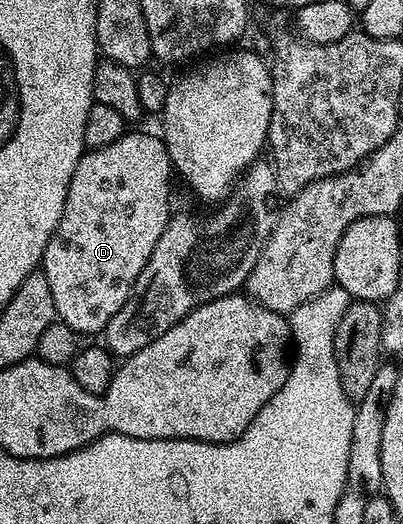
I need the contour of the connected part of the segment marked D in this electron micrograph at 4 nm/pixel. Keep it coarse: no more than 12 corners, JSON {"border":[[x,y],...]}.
{"border":[[159,134],[85,150],[44,250],[59,322],[99,336],[170,218]]}

